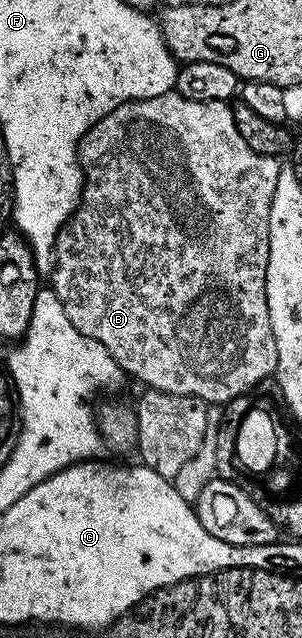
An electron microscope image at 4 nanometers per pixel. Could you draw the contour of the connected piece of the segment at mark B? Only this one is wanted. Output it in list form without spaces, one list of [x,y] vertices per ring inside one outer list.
[[[175,89],[162,93],[158,97],[146,97],[145,99],[131,99],[128,103],[118,105],[106,117],[98,120],[94,126],[82,137],[80,142],[80,168],[84,174],[84,191],[80,195],[80,203],[76,207],[76,212],[69,217],[68,222],[61,227],[56,238],[56,253],[50,272],[51,290],[55,291],[58,301],[62,301],[62,309],[66,309],[66,317],[70,317],[74,329],[78,333],[86,333],[86,337],[94,337],[118,361],[118,365],[123,369],[125,376],[137,379],[144,383],[145,388],[154,391],[165,391],[166,393],[178,393],[179,395],[196,395],[203,403],[223,405],[238,398],[240,395],[248,395],[251,387],[259,385],[263,379],[271,380],[276,373],[278,365],[278,345],[274,341],[274,329],[270,325],[270,313],[268,312],[268,302],[266,301],[266,265],[270,257],[270,205],[274,201],[274,185],[278,185],[280,172],[282,170],[281,160],[274,155],[259,155],[242,141],[242,133],[238,133],[238,125],[234,121],[234,113],[228,103],[222,101],[190,101],[182,97]]]

